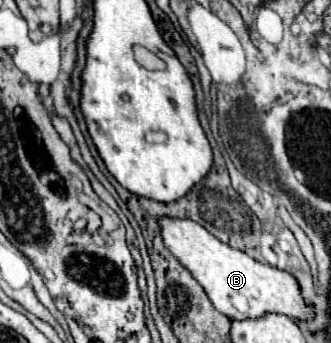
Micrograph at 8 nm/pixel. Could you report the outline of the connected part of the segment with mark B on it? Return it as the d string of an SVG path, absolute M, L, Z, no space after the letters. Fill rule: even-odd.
M162 219L162 237L176 259L204 287L212 305L230 319L258 319L266 311L286 315L292 321L314 319L314 305L304 299L298 279L278 267L254 261L246 253L218 241L202 225L190 219Z

